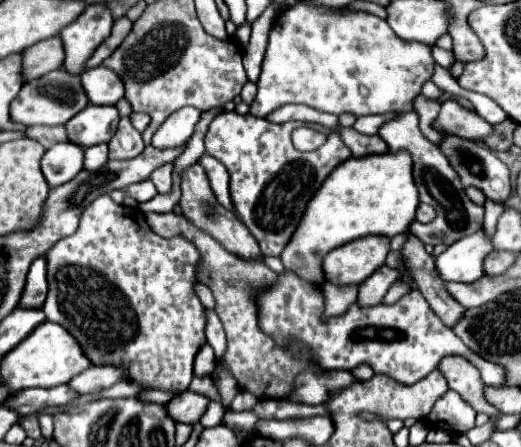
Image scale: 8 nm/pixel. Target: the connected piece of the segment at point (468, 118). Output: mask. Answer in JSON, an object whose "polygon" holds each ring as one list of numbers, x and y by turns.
{"polygon":[[446,100,442,104,438,118,432,122,432,128,440,134,452,134,468,140,478,140,492,132,492,124,488,124,476,112,462,108,456,100]]}

